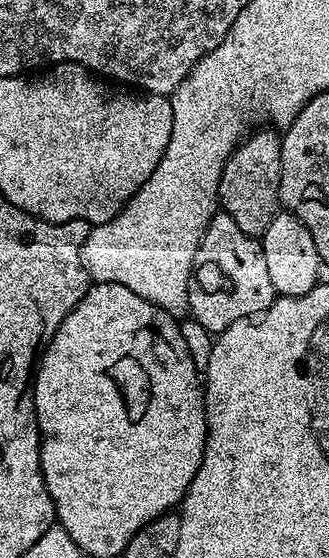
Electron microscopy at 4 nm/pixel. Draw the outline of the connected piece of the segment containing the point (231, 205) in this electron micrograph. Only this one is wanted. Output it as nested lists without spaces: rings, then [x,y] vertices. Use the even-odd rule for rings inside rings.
[[[254,130],[243,139],[228,158],[218,183],[218,202],[221,211],[228,213],[232,222],[244,234],[260,238],[268,230],[272,218],[280,211],[278,183],[280,182],[280,150],[282,137],[274,130]]]

